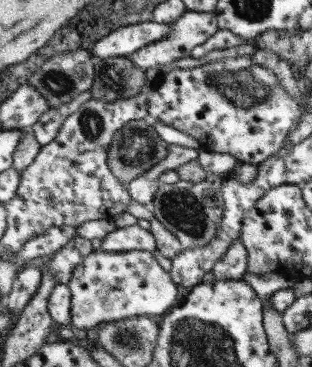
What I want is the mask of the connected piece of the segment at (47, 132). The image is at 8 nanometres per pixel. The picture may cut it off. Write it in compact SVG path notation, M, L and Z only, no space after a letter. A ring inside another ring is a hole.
M87 91L75 97L73 101L69 101L68 104L53 107L45 112L45 114L37 120L37 123L31 127L35 132L35 136L37 136L37 140L41 142L41 145L44 146L55 141L57 135L59 135L59 131L61 131L63 127L64 121L92 98L93 93Z

